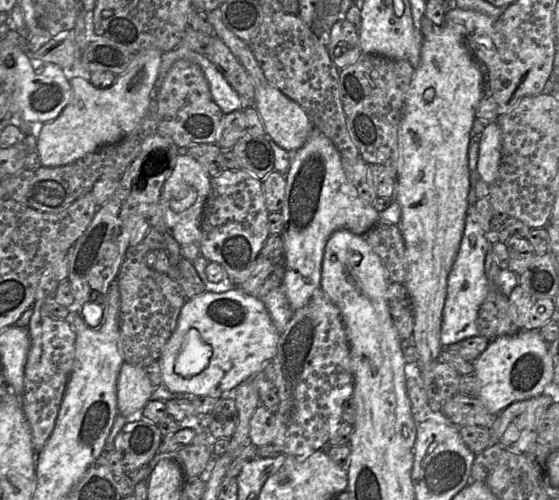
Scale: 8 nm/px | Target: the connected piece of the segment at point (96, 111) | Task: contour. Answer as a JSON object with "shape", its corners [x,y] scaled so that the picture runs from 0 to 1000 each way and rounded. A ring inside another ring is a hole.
{"shape":[[[263,98],[242,108],[231,138],[209,152],[206,166],[188,178],[166,172],[157,152],[131,152],[125,158],[129,198],[106,232],[72,256],[64,304],[81,334],[127,328],[179,292],[215,282],[238,264],[254,244],[277,186],[293,104]]]}

